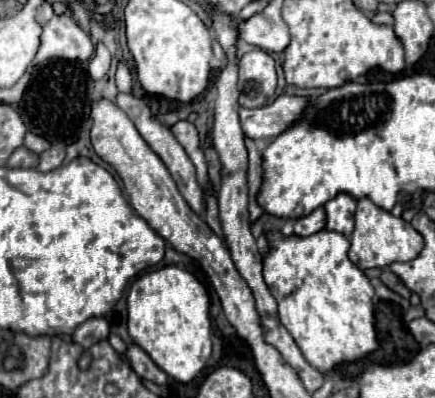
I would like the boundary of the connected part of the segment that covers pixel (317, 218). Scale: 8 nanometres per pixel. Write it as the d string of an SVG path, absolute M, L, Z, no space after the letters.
M318 208L318 210L314 210L312 214L296 220L296 224L294 224L294 234L296 234L296 236L310 236L310 234L316 234L316 232L324 230L324 224L326 224L324 208Z

